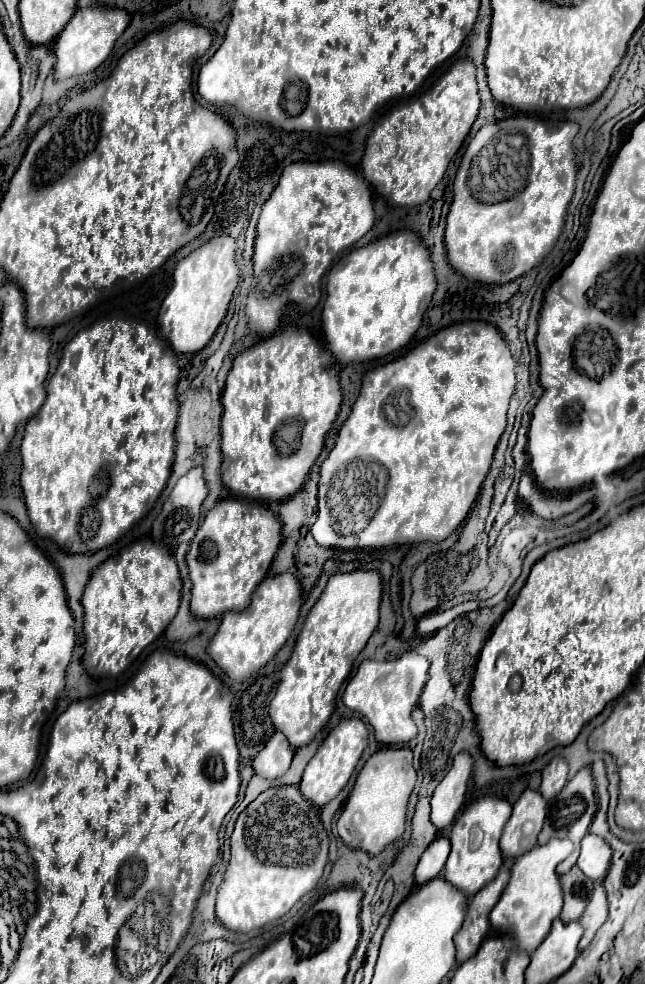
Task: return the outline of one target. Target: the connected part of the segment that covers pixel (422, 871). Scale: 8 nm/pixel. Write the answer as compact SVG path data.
M438 836L422 854L418 868L416 868L416 884L422 886L434 876L440 876L446 858L450 854L450 840L446 836Z

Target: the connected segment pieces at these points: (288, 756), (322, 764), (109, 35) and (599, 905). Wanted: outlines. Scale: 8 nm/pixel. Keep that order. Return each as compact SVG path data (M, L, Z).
M274 732L274 736L254 758L252 766L256 774L266 776L268 780L274 780L274 778L280 778L290 768L292 756L294 756L294 748L288 744L286 736L282 732Z
M360 718L340 720L340 724L336 728L332 728L330 734L324 738L318 752L308 762L308 766L302 774L302 782L300 782L302 796L306 796L306 800L314 802L318 808L326 806L346 786L346 782L350 780L366 746L368 746L368 728L364 726L364 722Z
M110 6L78 8L76 14L66 24L66 28L56 38L54 78L64 80L64 78L94 72L110 56L110 52L114 48L114 42L122 36L128 22L130 22L130 14L122 8L110 8Z
M596 882L596 884L594 884L592 898L590 898L590 902L588 902L588 906L586 906L582 918L580 918L580 922L582 922L582 926L584 926L584 934L582 934L580 944L578 944L580 950L584 950L584 948L592 942L596 930L606 922L606 918L608 918L606 892L604 892L602 882Z

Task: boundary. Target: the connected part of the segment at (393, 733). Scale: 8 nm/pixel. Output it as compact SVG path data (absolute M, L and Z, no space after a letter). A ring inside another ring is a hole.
M404 652L400 658L384 662L364 660L358 666L356 676L348 682L342 694L342 702L350 710L368 718L380 744L410 742L418 734L418 728L412 720L412 710L418 706L420 694L428 682L428 668L428 660L418 652Z

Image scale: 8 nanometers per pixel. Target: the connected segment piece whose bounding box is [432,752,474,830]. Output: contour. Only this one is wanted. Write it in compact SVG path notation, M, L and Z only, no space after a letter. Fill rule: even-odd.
M458 752L448 776L436 786L432 796L432 824L438 830L446 830L462 808L472 766L472 756L468 752Z

